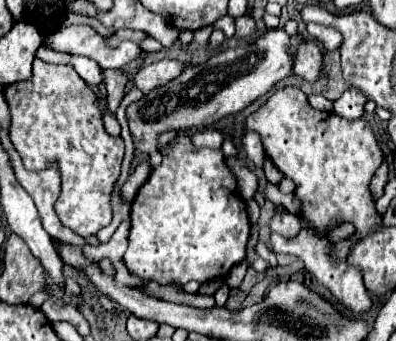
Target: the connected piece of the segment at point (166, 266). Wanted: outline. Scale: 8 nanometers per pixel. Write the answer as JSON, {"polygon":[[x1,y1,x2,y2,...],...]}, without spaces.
{"polygon":[[179,135,171,145,173,145,173,151,167,157,163,157,161,165,155,171,151,171,149,179,143,183,143,187,139,189,139,193,137,193,137,197,133,201,133,207,131,207,131,233,129,233,129,249,125,251,125,265,133,275,139,275,143,279,157,281,157,283,163,283,163,285,173,283,173,281,185,285,187,281,193,281,193,279,199,281,199,283,213,281,213,279,225,279,227,273,231,271,231,267,245,259,245,245,247,245,247,239,249,239,249,217,247,217,245,201,237,193,235,177,225,167,225,157,223,157,221,151,215,151,215,149,199,149,199,151,195,151,191,147,189,135]]}

